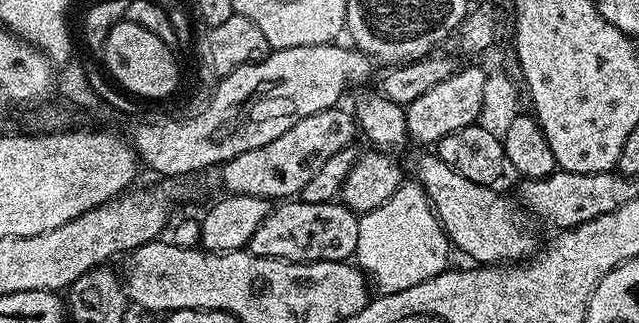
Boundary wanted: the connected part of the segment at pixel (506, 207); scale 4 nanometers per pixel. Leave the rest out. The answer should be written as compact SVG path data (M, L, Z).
M425 152L417 162L416 181L425 189L425 195L437 213L437 219L454 247L457 246L477 264L516 264L533 257L539 249L536 225L525 223L527 214L500 189L467 180L459 176L436 153Z

